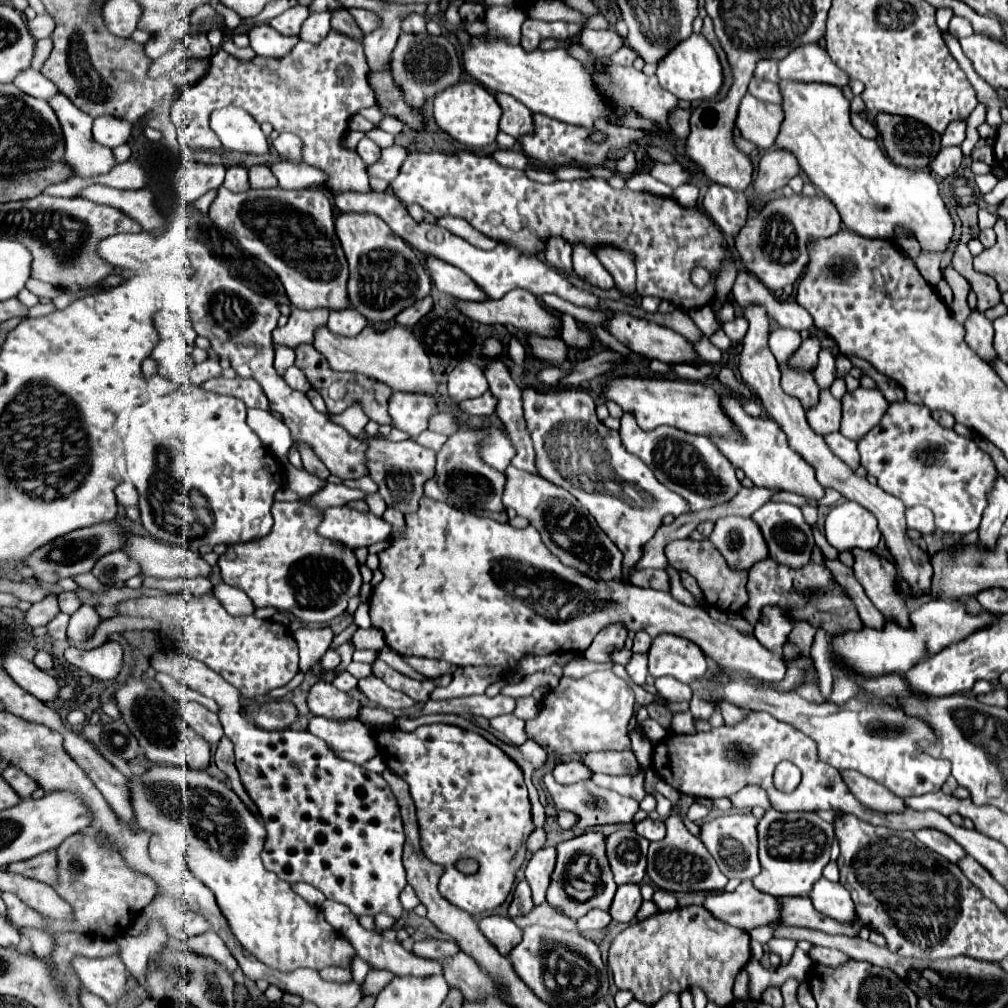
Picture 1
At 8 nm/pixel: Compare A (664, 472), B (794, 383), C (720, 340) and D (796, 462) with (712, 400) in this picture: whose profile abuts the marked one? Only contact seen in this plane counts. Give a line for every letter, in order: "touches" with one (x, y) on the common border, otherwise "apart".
A: touches (665, 424)
B: apart
C: apart
D: touches (734, 424)

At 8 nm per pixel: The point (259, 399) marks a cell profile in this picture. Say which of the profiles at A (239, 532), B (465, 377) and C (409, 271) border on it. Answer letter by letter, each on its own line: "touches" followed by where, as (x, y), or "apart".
A: touches (225, 395)
B: apart
C: apart

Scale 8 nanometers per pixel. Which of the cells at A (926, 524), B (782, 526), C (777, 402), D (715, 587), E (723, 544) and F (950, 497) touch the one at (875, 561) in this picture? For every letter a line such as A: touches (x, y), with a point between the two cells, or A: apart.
A: apart
B: apart
C: touches (897, 569)
D: apart
E: apart
F: apart

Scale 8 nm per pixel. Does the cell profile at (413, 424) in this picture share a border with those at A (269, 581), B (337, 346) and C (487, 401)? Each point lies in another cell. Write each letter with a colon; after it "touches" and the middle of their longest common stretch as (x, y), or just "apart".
A: apart
B: touches (420, 392)
C: apart

